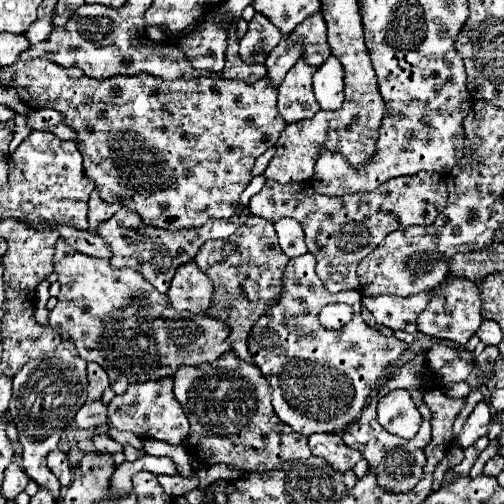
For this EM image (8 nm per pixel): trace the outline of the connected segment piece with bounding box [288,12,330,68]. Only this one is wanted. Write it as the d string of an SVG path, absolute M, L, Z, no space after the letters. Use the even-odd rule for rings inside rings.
M318 12L298 24L298 28L290 34L288 40L302 44L302 58L310 66L318 68L330 56L330 48L326 44L326 22Z

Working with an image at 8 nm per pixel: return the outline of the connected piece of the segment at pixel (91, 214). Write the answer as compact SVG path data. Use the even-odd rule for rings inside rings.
M96 190L92 192L88 206L90 206L90 208L88 208L88 232L90 232L90 234L96 234L96 232L98 232L98 224L110 220L110 216L114 216L114 214L122 208L122 204L118 204L118 202L116 202L116 204L106 204L106 202L98 196Z

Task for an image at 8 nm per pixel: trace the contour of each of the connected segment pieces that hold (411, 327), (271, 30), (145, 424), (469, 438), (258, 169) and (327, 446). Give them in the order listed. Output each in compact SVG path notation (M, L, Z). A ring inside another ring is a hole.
M428 292L414 296L372 296L362 297L362 306L372 312L378 324L384 324L392 330L404 330L408 334L416 334L416 318L426 308L432 296Z
M256 14L240 42L240 56L246 64L264 64L266 56L274 46L278 46L280 40L282 32L278 32L278 28L274 28L266 16Z
M166 376L162 380L130 384L122 396L114 396L114 400L108 404L108 424L118 430L130 430L140 438L146 438L148 434L148 438L164 440L174 446L184 444L190 432L190 424L172 392L172 386L174 386L172 376Z
M478 402L478 406L474 408L474 412L470 414L470 418L466 420L462 432L458 434L458 446L462 450L466 450L468 446L472 446L480 436L486 436L488 432L488 424L490 424L490 408L486 402Z
M268 148L268 150L256 160L256 164L254 164L254 176L262 174L262 172L266 170L266 166L268 166L270 160L272 160L272 156L274 156L274 148Z
M312 434L308 438L310 450L314 456L324 458L334 470L348 472L362 458L362 454L354 448L348 448L340 434Z

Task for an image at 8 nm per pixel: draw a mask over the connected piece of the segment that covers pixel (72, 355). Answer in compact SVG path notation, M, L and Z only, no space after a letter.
M70 340L62 342L42 362L30 360L14 376L14 394L8 412L12 414L12 420L18 430L18 440L22 444L22 468L40 488L50 490L54 500L58 500L60 484L56 476L48 470L46 456L58 446L62 432L72 424L76 412L86 402L86 388L86 360L78 356L76 346Z

